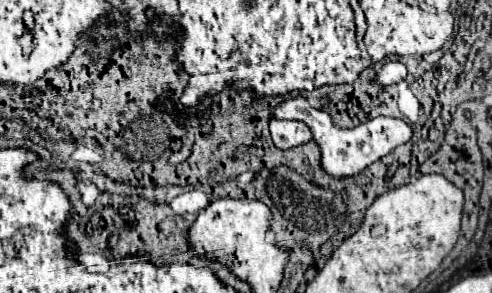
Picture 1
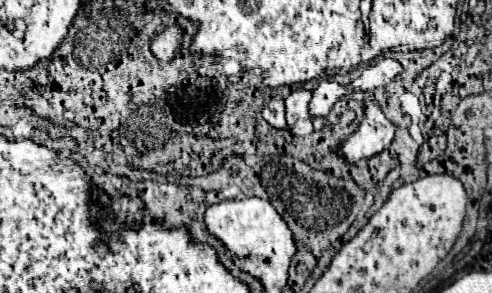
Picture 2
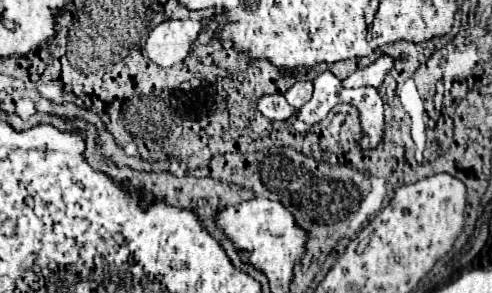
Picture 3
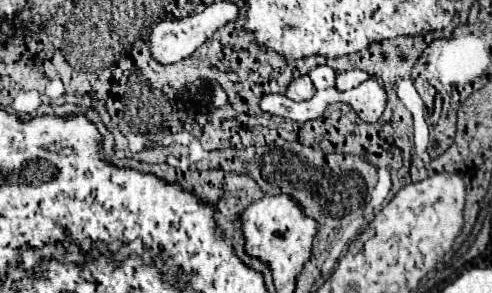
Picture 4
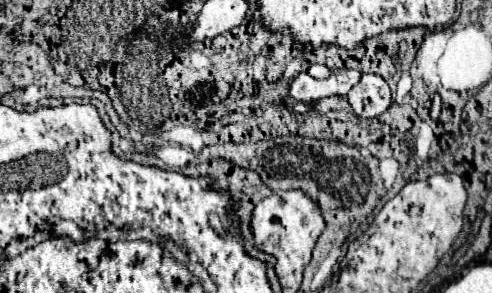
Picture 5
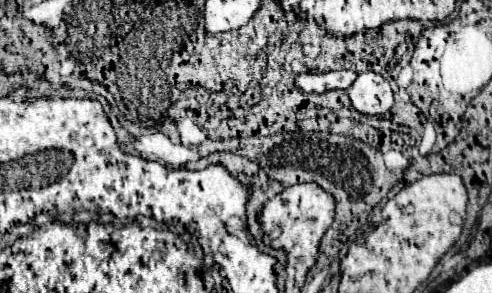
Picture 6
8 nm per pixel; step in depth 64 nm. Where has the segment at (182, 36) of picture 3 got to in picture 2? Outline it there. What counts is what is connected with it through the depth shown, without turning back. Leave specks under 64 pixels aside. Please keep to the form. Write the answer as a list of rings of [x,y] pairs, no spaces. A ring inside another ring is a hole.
[[[172,24],[168,28],[164,28],[162,32],[158,32],[152,42],[150,42],[150,52],[156,60],[160,62],[170,62],[178,56],[180,46],[182,46],[182,36],[184,30],[178,24]]]

